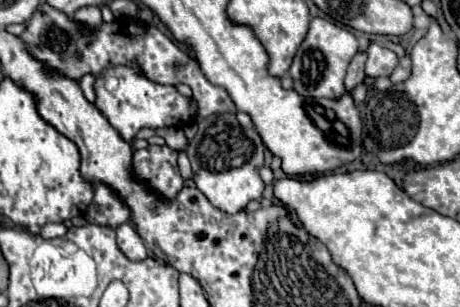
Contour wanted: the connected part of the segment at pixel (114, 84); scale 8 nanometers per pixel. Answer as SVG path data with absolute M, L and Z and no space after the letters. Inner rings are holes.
M135 63L103 69L95 79L93 89L97 97L97 109L109 119L109 123L121 133L125 141L131 141L143 127L183 127L197 119L197 105L193 99L179 95L173 85L159 85L149 81Z

